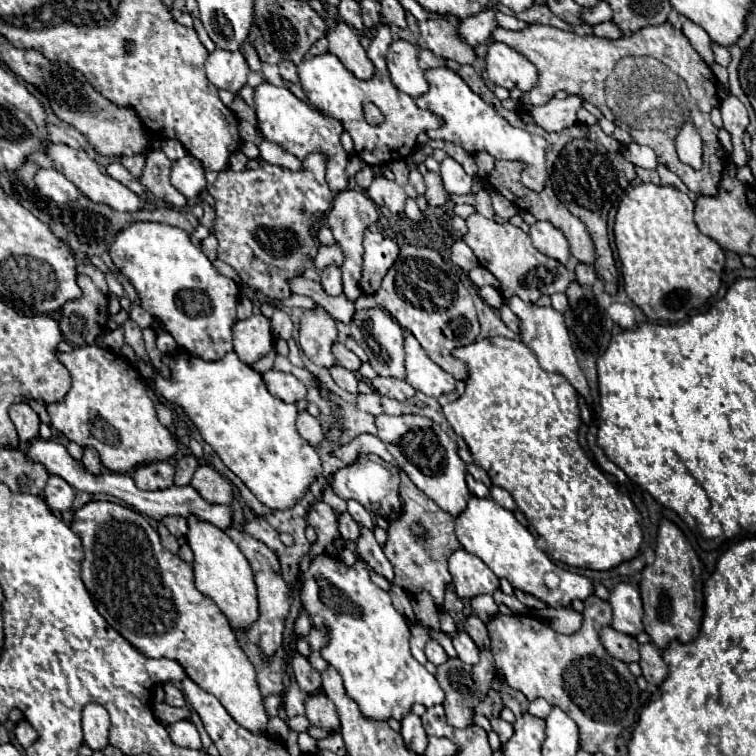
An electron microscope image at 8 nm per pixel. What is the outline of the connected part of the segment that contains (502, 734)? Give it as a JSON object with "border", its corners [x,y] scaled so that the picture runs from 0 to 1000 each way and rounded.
{"border":[[[649,947],[647,955],[649,955],[649,963],[660,971],[660,976],[663,976],[663,989],[665,989],[668,981],[671,981],[671,979],[676,976],[676,971],[681,968],[681,958],[679,958],[679,955],[668,955],[668,952],[663,952],[663,950],[655,950],[655,947]]]}

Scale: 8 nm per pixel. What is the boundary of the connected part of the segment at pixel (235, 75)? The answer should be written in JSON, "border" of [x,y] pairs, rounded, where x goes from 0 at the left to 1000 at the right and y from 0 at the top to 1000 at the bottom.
{"border":[[[284,66],[276,71],[274,82],[274,103],[287,116],[313,122],[321,111],[327,111],[329,85],[319,69],[303,69],[303,66]]]}

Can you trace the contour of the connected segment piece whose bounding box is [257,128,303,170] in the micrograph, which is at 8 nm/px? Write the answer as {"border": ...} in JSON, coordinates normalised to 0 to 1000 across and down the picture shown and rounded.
{"border":[[[340,169],[340,180],[345,180],[345,190],[343,190],[343,201],[345,201],[345,209],[356,217],[369,217],[369,220],[377,220],[382,225],[401,225],[401,217],[380,204],[377,198],[372,198],[369,193],[364,193],[361,188],[356,188],[353,183],[348,183],[348,177],[343,177],[343,169]]]}

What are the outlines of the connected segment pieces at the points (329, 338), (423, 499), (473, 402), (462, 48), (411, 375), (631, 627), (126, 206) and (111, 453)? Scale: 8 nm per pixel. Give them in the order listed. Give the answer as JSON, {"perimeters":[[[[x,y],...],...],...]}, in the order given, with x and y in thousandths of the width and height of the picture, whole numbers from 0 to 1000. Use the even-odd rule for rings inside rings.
{"perimeters":[[[[425,405],[401,415],[396,458],[414,481],[430,487],[443,484],[443,474],[438,468],[438,458],[443,450],[446,450],[443,423]]],[[[530,622],[530,643],[528,653],[536,664],[536,680],[515,693],[515,714],[507,722],[509,735],[520,746],[522,772],[528,772],[536,783],[552,783],[557,778],[567,780],[575,799],[583,802],[589,775],[597,770],[597,759],[591,754],[591,738],[610,725],[602,709],[602,688],[597,680],[586,677],[573,661],[567,661]]],[[[665,444],[631,450],[620,458],[602,460],[597,468],[615,479],[620,497],[615,505],[615,521],[586,537],[586,548],[602,574],[618,585],[626,608],[644,622],[649,638],[679,656],[684,672],[721,714],[724,733],[750,749],[782,754],[808,754],[821,743],[837,741],[851,714],[843,672],[819,643],[811,643],[803,635],[769,593],[755,595],[747,590],[750,577],[769,563],[763,519],[750,500],[739,492],[718,489],[708,468],[689,450],[673,450]]],[[[538,16],[538,32],[541,40],[554,53],[554,61],[562,66],[570,66],[575,74],[597,77],[607,85],[628,85],[631,71],[626,61],[618,61],[612,50],[607,50],[607,32],[597,24],[578,24],[578,26],[562,26],[552,29],[546,19]]],[[[536,442],[536,487],[538,505],[573,526],[594,521],[602,516],[602,500],[583,489],[557,460],[546,442]]],[[[816,772],[813,780],[808,783],[806,799],[811,802],[811,823],[808,828],[816,836],[843,841],[851,836],[851,804],[848,804],[848,791],[845,780],[840,780],[835,772]]],[[[65,190],[62,193],[62,204],[70,209],[73,225],[78,225],[81,230],[86,230],[123,267],[136,267],[136,270],[142,270],[142,272],[147,272],[152,278],[160,278],[160,280],[187,278],[197,267],[192,259],[181,259],[179,254],[173,254],[171,249],[165,249],[160,241],[155,241],[147,233],[142,233],[139,228],[134,228],[131,217],[123,214],[115,206],[112,198],[99,198],[99,196],[91,196],[89,190]]],[[[104,458],[91,468],[75,466],[94,495],[94,516],[78,532],[62,534],[67,563],[94,585],[126,593],[147,624],[168,624],[187,614],[221,608],[234,598],[226,571],[210,558],[205,532],[194,524],[184,492],[160,468],[131,458]]]]}

